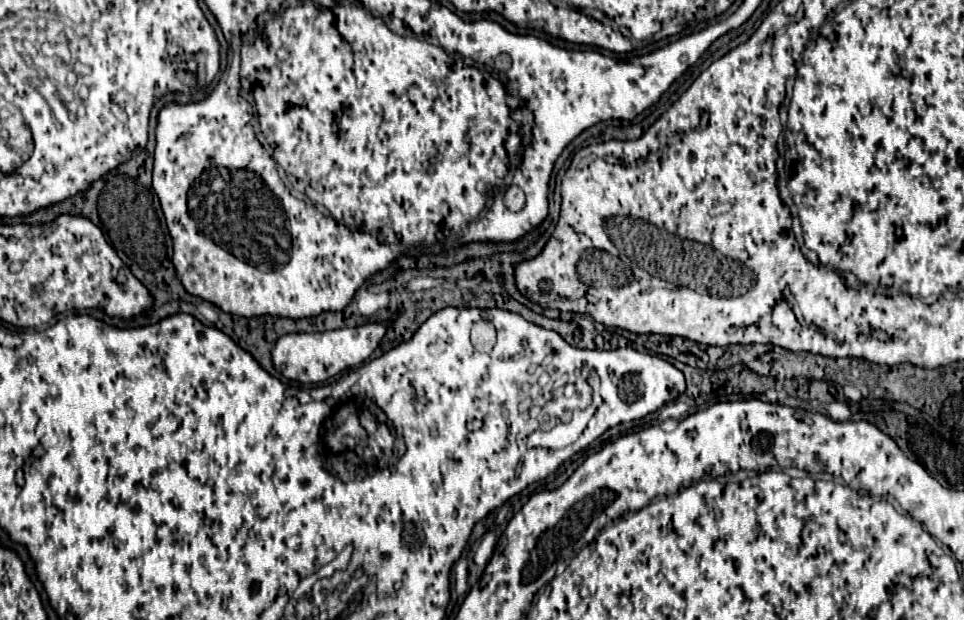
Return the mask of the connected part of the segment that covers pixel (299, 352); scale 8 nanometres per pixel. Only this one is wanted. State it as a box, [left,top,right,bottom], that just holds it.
[271,322,389,382]

